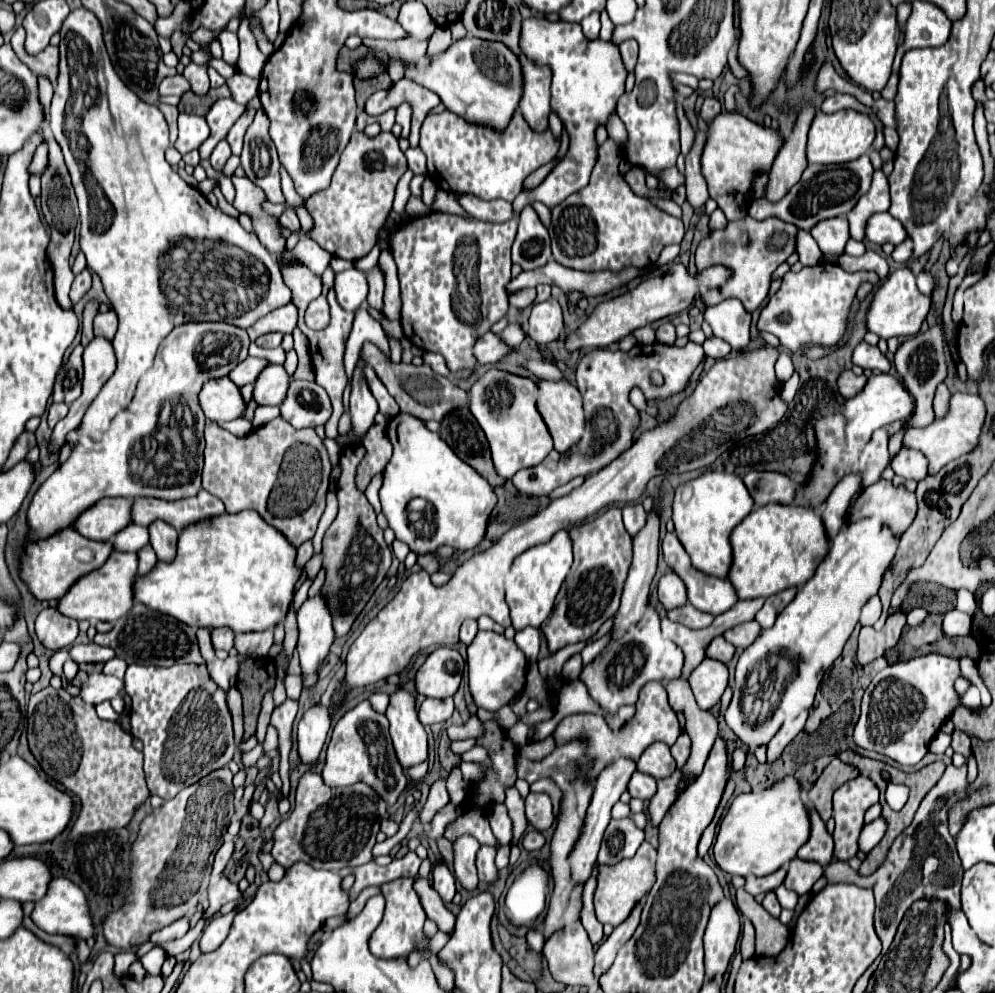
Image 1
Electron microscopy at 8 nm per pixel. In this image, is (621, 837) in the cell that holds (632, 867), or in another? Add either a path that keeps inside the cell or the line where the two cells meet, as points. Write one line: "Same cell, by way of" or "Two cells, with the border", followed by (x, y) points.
Two cells, with the border (599, 865), (614, 865), (620, 862), (621, 859), (633, 858), (636, 855), (636, 852), (638, 851), (640, 844), (642, 844), (642, 842), (645, 841)

